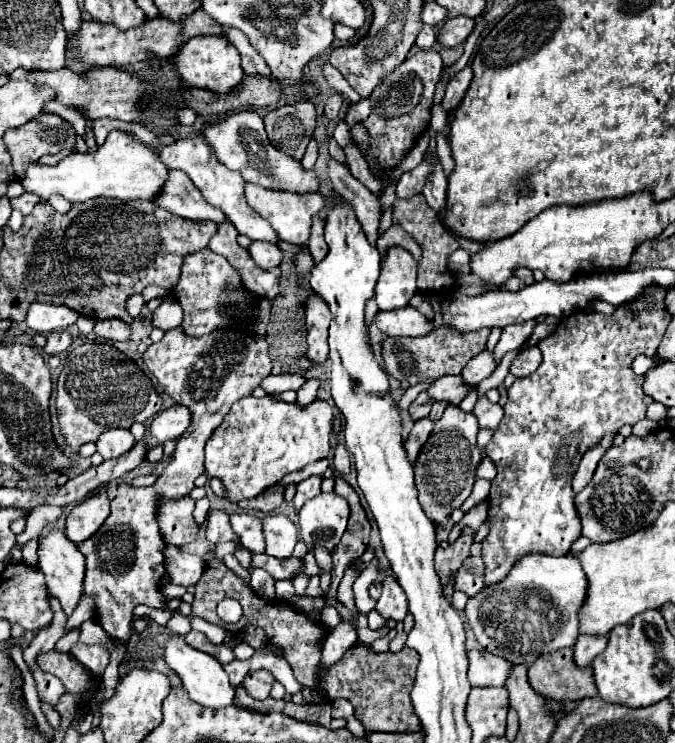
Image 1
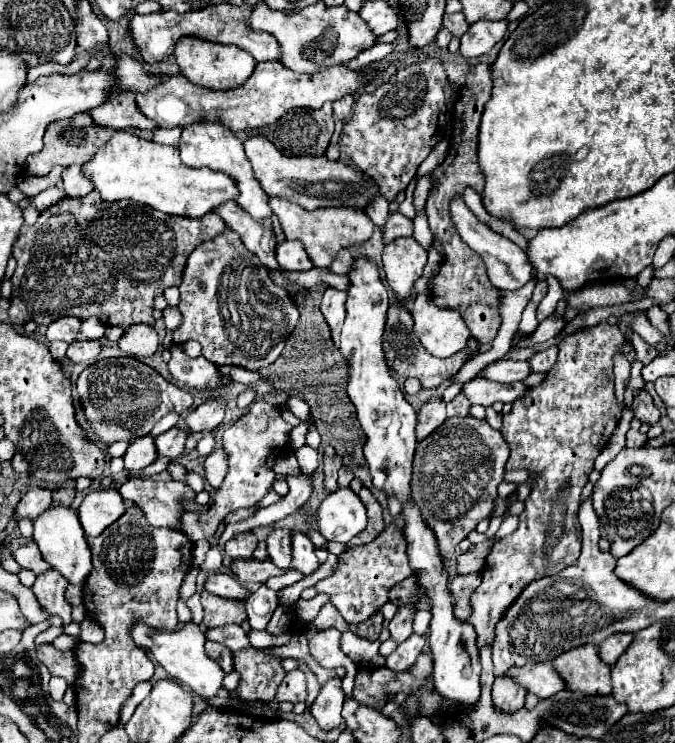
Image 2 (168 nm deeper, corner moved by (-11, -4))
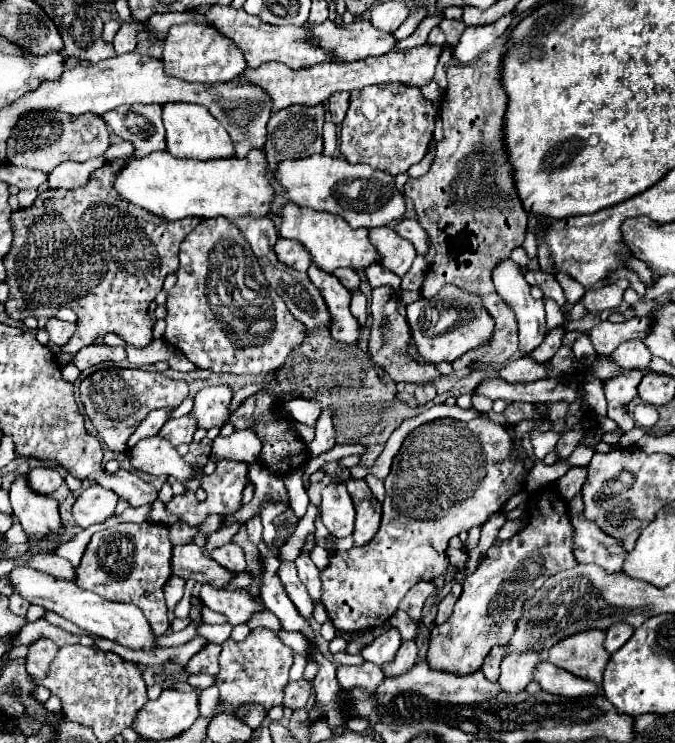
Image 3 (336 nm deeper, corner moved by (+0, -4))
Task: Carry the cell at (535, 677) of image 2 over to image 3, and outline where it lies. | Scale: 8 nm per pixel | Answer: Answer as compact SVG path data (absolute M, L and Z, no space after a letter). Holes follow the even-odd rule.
M540 662L534 680L540 682L542 690L558 696L596 696L596 692L602 694L598 684L592 684L590 680L572 676L570 672L550 664L550 662Z

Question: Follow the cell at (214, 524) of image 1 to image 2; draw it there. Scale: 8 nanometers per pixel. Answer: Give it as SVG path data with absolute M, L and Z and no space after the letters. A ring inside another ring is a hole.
M239 532L225 542L225 554L229 554L233 560L239 560L239 558L249 560L255 546L257 546L257 536L253 532Z

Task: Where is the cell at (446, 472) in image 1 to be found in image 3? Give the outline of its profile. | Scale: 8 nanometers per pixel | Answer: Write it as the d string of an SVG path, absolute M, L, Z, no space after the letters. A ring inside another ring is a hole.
M440 418L418 426L406 436L400 452L394 456L390 474L384 480L386 496L382 502L384 510L378 534L366 546L332 554L330 568L320 574L324 590L322 604L330 612L336 630L362 632L386 624L416 582L432 582L446 572L448 540L462 530L482 526L492 514L502 510L510 496L522 492L526 480L524 460L512 456L512 446L510 430L490 418L476 418L470 422Z

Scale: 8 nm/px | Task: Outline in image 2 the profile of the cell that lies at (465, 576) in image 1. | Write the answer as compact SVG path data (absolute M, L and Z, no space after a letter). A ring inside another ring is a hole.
M471 572L471 574L459 574L453 578L449 584L453 602L455 602L455 616L461 620L467 620L471 616L471 594L475 588L481 584L481 572Z

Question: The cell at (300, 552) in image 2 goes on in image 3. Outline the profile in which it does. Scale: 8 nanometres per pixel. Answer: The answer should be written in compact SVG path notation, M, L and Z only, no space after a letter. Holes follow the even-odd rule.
M300 554L296 560L296 568L298 568L298 576L302 580L302 584L308 588L310 596L314 602L322 602L322 582L320 582L320 570L314 566L314 562L310 560L308 554Z

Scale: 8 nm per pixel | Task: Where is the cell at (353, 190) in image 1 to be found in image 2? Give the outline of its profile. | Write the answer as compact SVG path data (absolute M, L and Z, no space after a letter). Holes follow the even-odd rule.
M389 212L387 222L383 226L383 244L389 244L395 238L411 236L413 234L413 220L405 218L399 212Z

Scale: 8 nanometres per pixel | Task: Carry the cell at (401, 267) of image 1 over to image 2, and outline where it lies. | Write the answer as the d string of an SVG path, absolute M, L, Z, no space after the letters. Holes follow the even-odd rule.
M397 238L383 250L385 284L395 292L399 304L409 304L415 280L423 274L427 250L415 238Z

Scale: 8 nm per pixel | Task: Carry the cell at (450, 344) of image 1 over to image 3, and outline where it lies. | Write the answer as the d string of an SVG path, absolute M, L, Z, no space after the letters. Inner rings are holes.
M380 286L372 290L372 302L370 302L370 314L372 314L372 326L370 326L370 356L372 360L382 366L394 382L414 382L414 384L426 384L434 382L440 374L432 364L418 364L406 356L406 348L410 342L410 328L406 318L398 312L398 298L392 290L392 286Z

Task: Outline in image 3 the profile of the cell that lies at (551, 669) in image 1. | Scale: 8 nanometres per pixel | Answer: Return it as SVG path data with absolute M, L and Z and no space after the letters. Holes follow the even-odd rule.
M580 632L580 636L568 636L548 650L548 662L580 676L602 684L604 668L610 654L604 648L604 632Z

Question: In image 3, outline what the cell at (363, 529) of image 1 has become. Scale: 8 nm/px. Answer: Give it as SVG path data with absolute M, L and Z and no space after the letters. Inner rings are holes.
M348 480L346 482L348 492L354 500L356 508L356 526L354 526L354 544L364 546L368 540L372 540L380 528L380 516L382 516L382 504L374 498L368 484L364 480Z

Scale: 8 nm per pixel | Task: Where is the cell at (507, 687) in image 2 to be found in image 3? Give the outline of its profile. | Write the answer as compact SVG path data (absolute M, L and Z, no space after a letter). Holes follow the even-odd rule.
M512 652L504 656L498 684L506 692L522 692L532 682L538 662L540 662L538 652Z

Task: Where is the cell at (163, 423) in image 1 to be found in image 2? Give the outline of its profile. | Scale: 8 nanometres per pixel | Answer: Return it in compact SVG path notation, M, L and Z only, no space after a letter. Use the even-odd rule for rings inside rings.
M211 398L203 404L199 404L195 410L191 410L191 414L185 418L187 430L193 432L211 432L213 428L217 428L223 420L225 414L225 402L219 398Z

